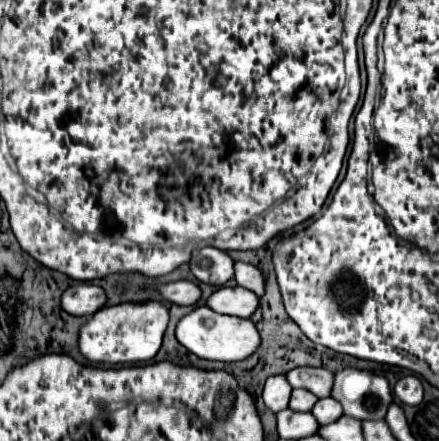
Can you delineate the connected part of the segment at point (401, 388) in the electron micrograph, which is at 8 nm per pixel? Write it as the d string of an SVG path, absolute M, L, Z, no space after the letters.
M415 374L404 376L396 382L394 394L400 402L406 402L410 406L416 406L422 402L422 381Z

